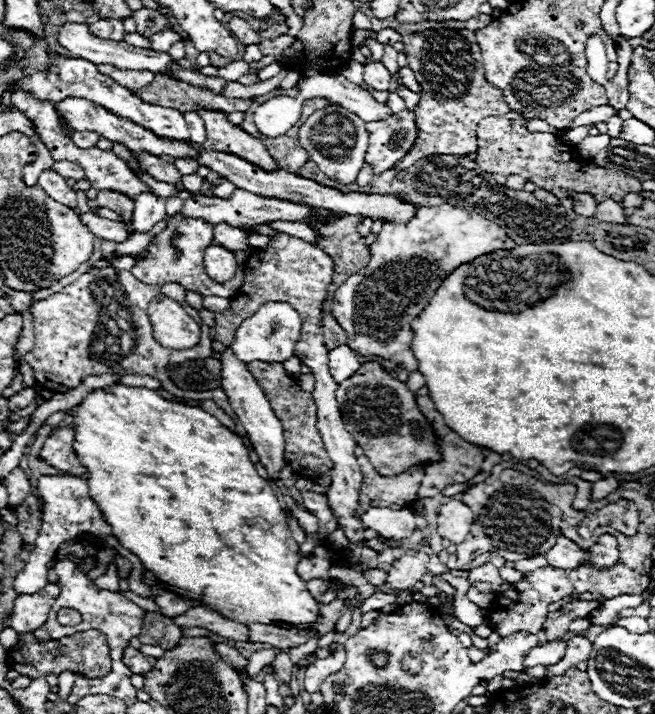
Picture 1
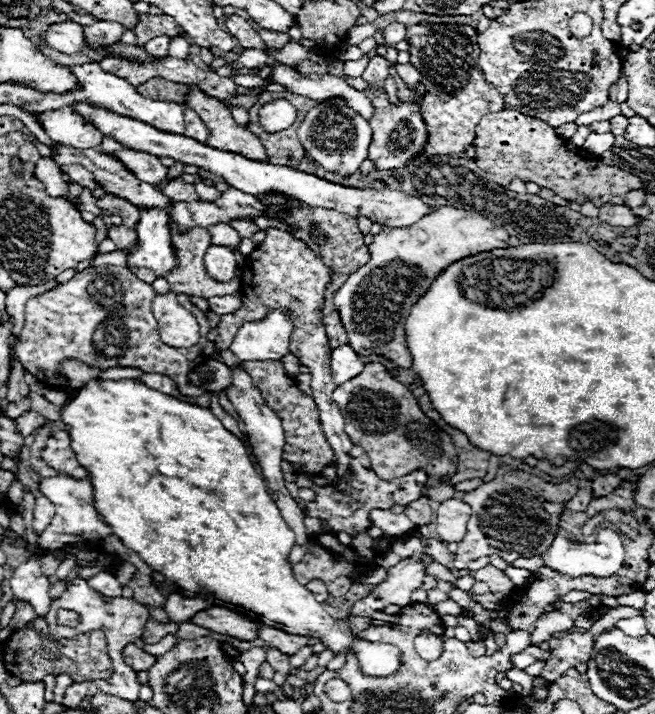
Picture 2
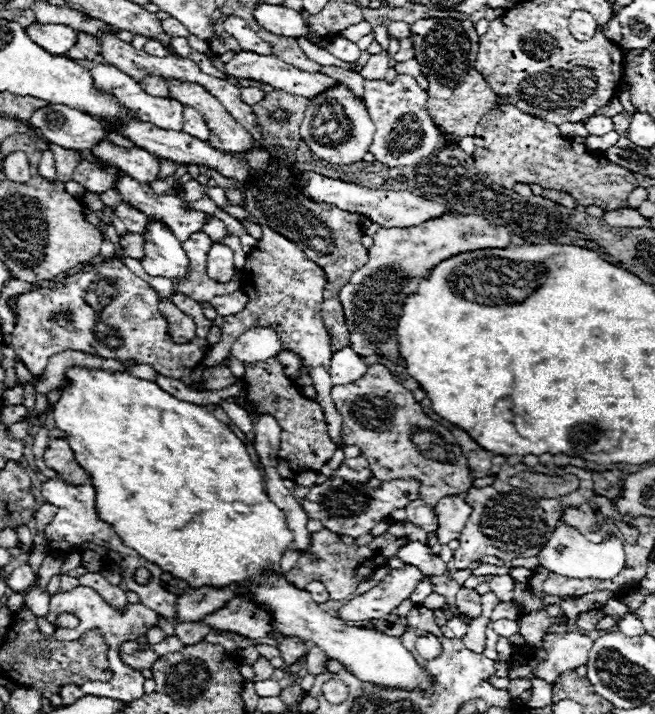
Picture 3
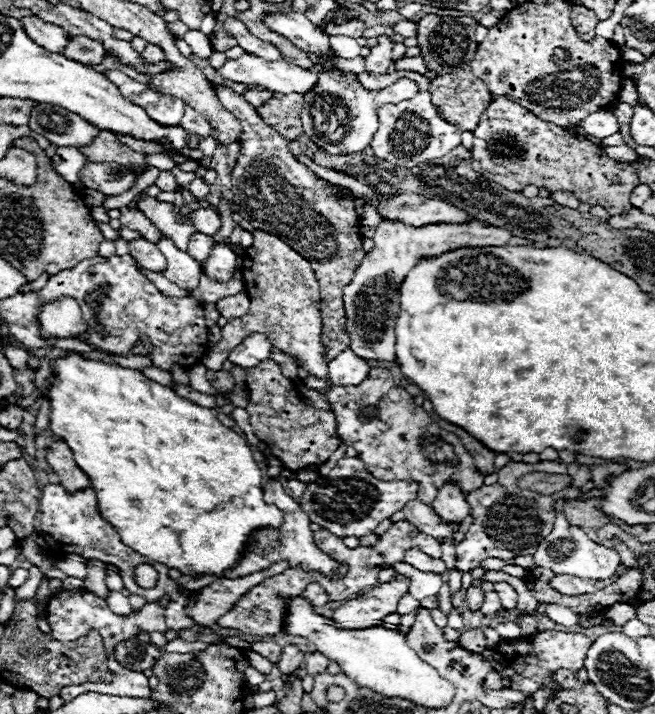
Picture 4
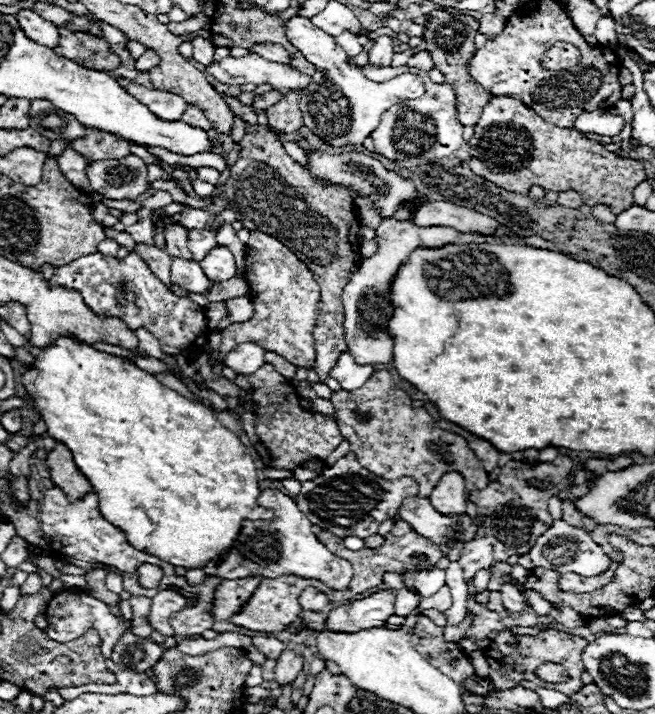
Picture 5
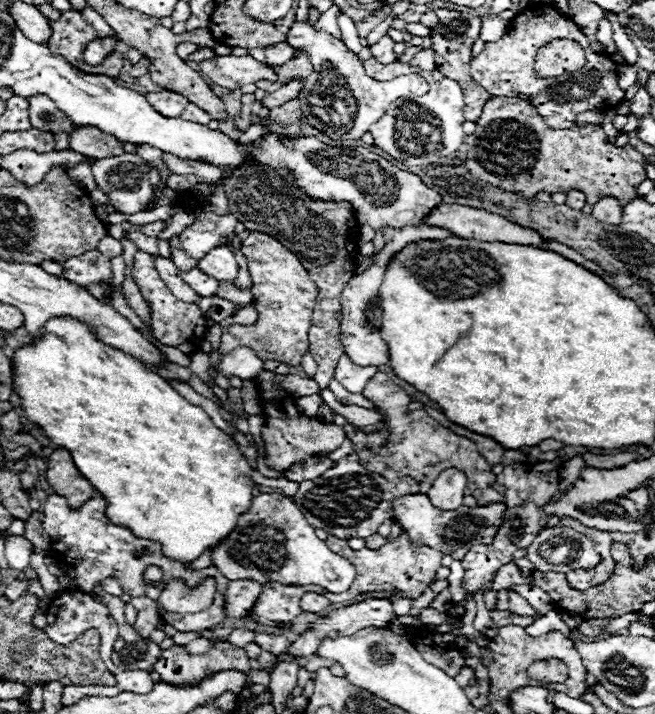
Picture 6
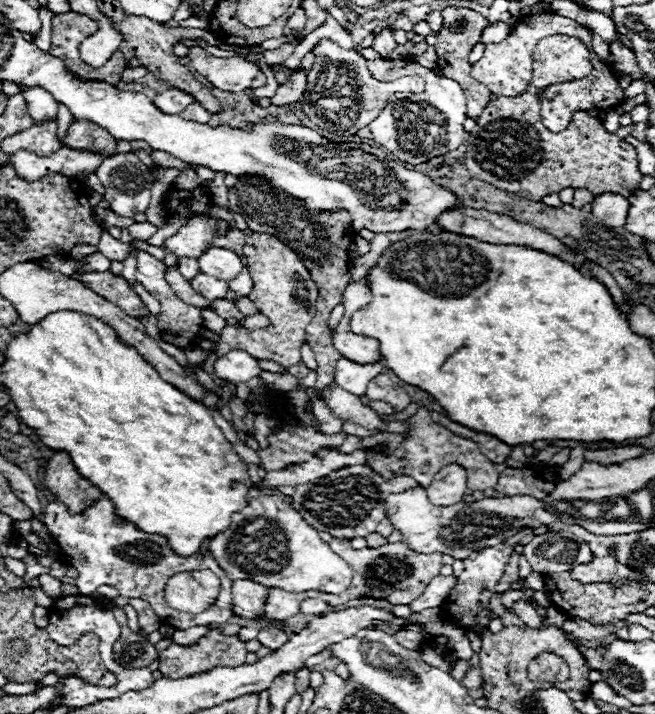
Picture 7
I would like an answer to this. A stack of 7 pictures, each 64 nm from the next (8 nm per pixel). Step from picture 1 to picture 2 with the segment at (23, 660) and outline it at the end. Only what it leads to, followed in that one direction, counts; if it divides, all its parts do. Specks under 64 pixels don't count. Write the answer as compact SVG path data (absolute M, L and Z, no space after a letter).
M32 624L14 630L10 640L2 648L2 658L4 658L4 668L10 676L18 676L22 682L42 682L44 676L60 676L68 674L74 682L86 682L86 680L106 680L112 674L112 664L108 658L106 650L106 640L104 634L98 630L80 634L80 640L72 638L70 646L64 646L62 642L50 638L50 636L40 636Z

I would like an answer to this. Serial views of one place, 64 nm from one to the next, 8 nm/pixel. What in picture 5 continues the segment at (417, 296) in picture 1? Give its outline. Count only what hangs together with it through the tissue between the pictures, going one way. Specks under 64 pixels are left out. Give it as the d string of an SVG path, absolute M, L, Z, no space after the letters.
M382 220L376 228L378 250L374 256L364 258L354 272L354 278L350 278L348 286L342 292L342 306L344 306L344 340L348 344L348 350L354 360L360 364L388 364L392 362L392 338L388 334L386 322L392 316L390 300L388 300L388 288L390 280L396 274L398 266L408 258L408 254L418 246L430 246L438 248L444 244L454 242L504 242L504 238L496 236L480 236L480 234L462 234L448 226L416 226L412 222L394 222L394 220Z

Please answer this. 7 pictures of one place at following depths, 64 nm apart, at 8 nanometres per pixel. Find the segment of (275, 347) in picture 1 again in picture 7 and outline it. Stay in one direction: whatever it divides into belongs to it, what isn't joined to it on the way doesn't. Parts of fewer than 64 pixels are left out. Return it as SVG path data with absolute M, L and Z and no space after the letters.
M232 350L214 362L214 376L232 384L248 382L260 374L258 360L244 350Z

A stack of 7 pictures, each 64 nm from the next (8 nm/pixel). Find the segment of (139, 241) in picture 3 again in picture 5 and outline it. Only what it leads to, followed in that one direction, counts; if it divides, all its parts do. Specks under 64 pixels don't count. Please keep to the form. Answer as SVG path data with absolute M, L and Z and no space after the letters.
M136 244L136 250L138 254L142 254L142 258L146 258L146 264L150 266L150 270L154 270L154 274L158 274L158 278L162 278L162 282L174 292L178 294L178 298L186 298L188 296L188 290L180 288L178 284L174 284L170 280L170 266L172 266L172 258L164 252L164 250L158 250L158 248L148 248L144 244Z

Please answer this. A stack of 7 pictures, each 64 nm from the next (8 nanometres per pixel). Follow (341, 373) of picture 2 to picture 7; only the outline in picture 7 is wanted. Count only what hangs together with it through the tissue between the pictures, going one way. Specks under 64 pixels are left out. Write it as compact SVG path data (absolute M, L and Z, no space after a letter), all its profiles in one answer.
M340 358L336 364L336 384L340 384L342 388L346 388L354 394L364 396L368 382L382 372L384 372L384 364L380 364L380 362L358 364L348 358Z

